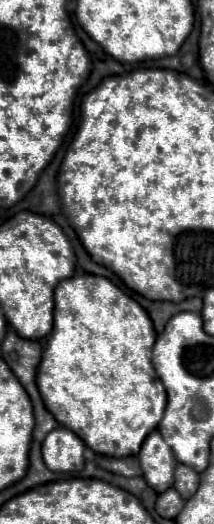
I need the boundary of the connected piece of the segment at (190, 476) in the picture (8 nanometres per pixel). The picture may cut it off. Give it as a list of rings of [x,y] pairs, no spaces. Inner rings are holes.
[[[176,465],[174,489],[182,495],[182,499],[190,499],[198,489],[198,473],[188,465]]]

